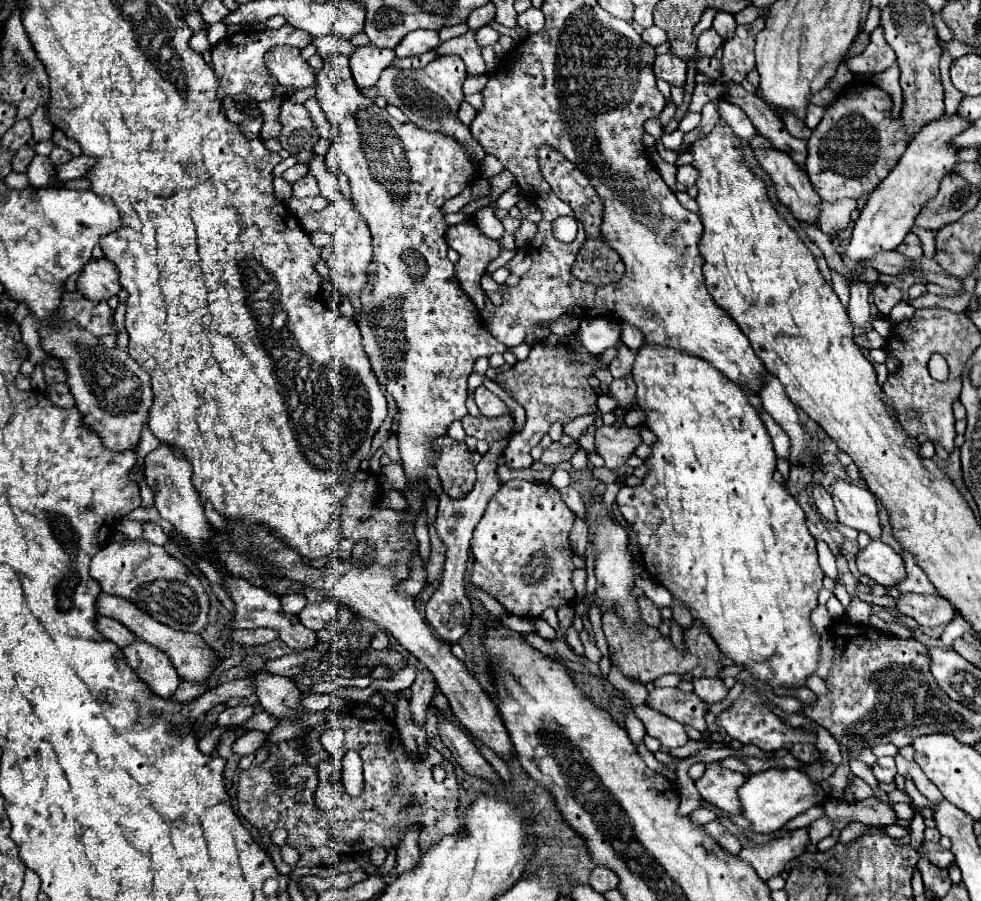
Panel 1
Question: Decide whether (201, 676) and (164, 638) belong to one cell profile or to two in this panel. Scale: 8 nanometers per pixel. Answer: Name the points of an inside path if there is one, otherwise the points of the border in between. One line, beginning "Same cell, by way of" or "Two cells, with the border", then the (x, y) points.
Same cell, by way of (191, 654), (167, 645)

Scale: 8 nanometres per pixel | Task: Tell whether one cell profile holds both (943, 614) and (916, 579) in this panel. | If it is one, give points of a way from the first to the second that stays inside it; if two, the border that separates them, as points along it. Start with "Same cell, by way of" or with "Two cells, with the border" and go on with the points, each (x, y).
Two cells, with the border (902, 594), (916, 593), (925, 594), (926, 596), (929, 596), (930, 594), (937, 594)

